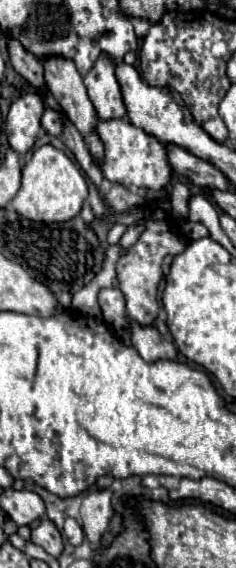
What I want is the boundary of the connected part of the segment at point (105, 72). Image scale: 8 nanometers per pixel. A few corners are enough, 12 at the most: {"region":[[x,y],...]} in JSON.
{"region":[[100,54],[84,76],[100,120],[124,118],[116,64]]}

